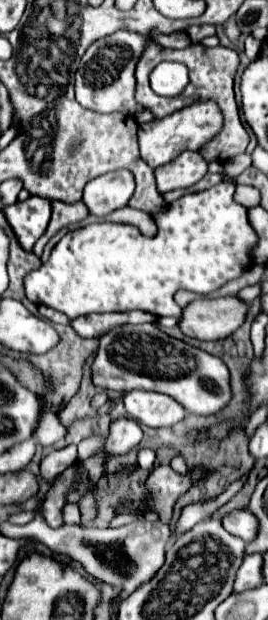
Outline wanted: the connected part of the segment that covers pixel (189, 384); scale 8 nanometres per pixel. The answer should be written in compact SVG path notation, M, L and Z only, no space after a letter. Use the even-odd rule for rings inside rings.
M155 323L121 325L99 339L99 349L91 365L95 387L109 391L157 391L179 401L193 415L215 415L231 401L231 383L227 365L185 341L165 335Z

